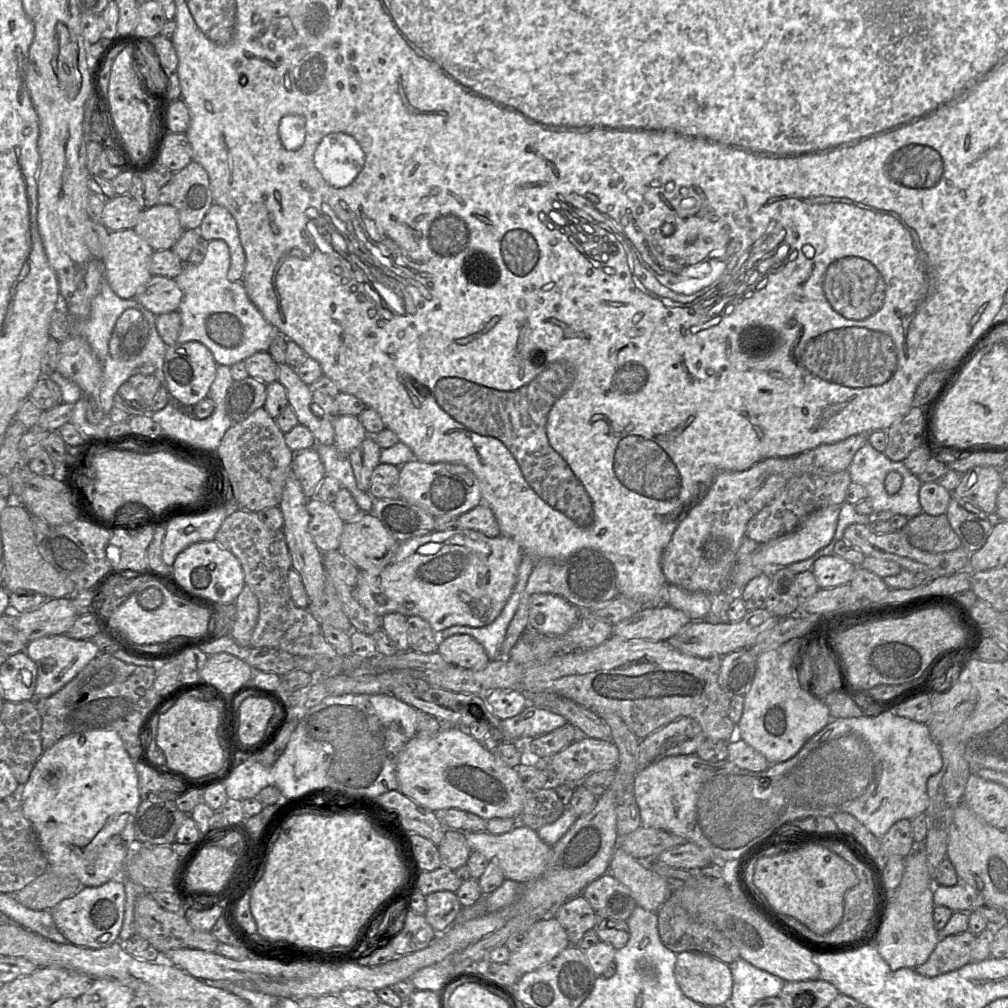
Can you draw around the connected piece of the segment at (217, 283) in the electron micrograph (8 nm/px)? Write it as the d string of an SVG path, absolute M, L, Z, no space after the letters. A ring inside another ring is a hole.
M222 239L207 242L206 255L199 264L184 264L181 273L175 277L183 298L178 312L181 315L182 327L177 338L178 343L197 341L205 345L212 353L218 365L231 366L237 362L245 361L257 352L266 352L273 339L280 334L254 306L241 282L232 282L228 279L231 264L230 250Z

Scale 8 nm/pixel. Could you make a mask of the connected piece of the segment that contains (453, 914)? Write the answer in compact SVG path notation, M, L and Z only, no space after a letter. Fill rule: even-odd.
M436 891L426 896L425 917L436 933L445 932L463 908L455 892Z

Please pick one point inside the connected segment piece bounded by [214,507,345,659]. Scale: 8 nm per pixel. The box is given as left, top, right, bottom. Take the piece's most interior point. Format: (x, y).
(263, 554)

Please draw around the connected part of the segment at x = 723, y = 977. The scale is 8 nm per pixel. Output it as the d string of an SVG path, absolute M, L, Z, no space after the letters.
M703 952L678 953L675 977L682 992L704 1007L725 1005L732 994L729 965Z

